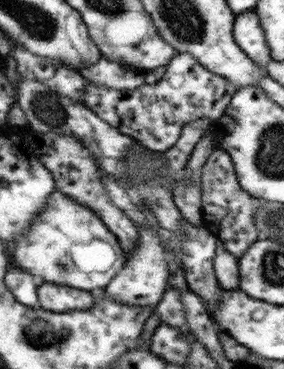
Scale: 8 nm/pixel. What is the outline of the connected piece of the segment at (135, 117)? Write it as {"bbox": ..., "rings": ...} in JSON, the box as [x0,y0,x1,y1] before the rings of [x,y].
{"bbox":[82,53,236,153],"rings":[[[176,53],[162,78],[154,84],[145,83],[133,90],[123,90],[86,81],[82,102],[123,135],[133,138],[150,151],[164,153],[179,142],[184,124],[202,116],[220,124],[236,92],[236,87],[228,79],[208,71],[195,56]]]}

